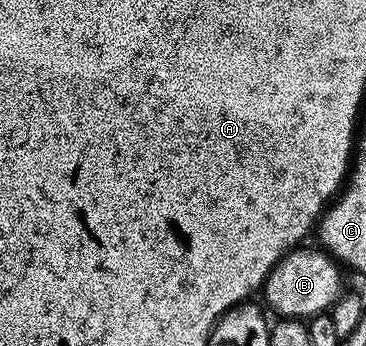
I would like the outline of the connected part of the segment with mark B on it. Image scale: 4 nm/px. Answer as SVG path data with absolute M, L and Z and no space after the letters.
M297 248L276 265L270 272L268 283L262 291L262 298L268 301L267 309L280 320L311 320L320 314L327 314L339 301L345 289L340 275L341 263L323 249L304 250Z

